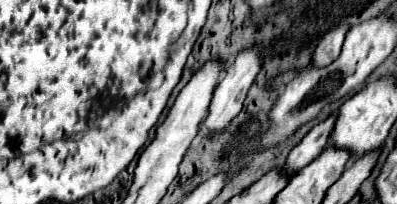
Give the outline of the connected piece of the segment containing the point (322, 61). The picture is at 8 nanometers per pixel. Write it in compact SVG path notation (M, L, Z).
M338 25L334 27L330 33L326 33L322 37L322 41L318 43L316 51L314 51L314 57L312 57L312 65L320 65L320 67L326 67L330 65L338 55L340 55L340 49L342 49L342 43L344 43L344 37L348 33L348 25Z

